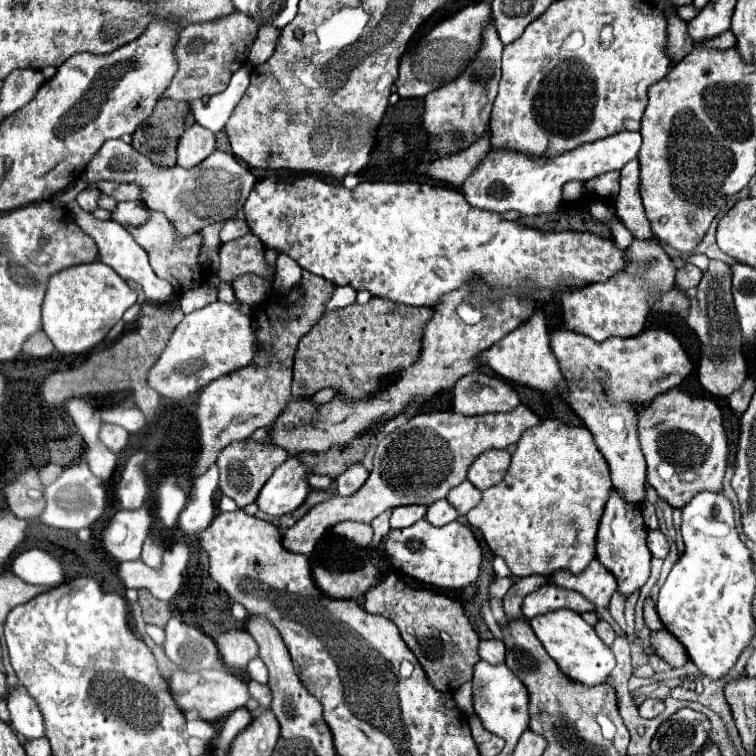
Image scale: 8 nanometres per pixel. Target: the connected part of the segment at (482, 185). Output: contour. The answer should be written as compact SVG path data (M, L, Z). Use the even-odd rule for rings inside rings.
M621 132L593 144L579 146L555 158L527 158L513 150L491 150L487 158L483 158L479 168L471 174L471 178L463 182L461 194L469 200L469 204L497 214L503 214L507 210L517 210L523 216L553 214L563 202L563 184L571 180L589 182L601 174L621 170L627 162L637 158L639 148L639 132Z

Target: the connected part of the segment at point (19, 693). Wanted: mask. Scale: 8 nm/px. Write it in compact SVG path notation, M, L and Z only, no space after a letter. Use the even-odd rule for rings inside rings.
M23 684L15 686L15 690L9 692L7 706L11 712L11 724L15 732L19 732L25 738L45 736L43 714Z

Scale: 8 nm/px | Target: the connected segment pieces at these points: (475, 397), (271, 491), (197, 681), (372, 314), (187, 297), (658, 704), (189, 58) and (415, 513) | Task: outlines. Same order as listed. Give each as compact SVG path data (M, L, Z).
M477 370L461 376L453 386L453 410L463 416L511 412L519 404L517 392L505 380Z
M289 456L281 468L275 470L275 474L265 482L257 496L257 506L269 516L281 516L287 512L293 512L297 506L301 506L309 494L309 484L305 476L309 474L309 468L297 464L297 458Z
M225 668L219 670L201 670L201 672L185 672L185 670L175 670L169 686L173 690L173 698L181 710L197 710L201 720L217 720L221 716L231 714L237 708L243 708L245 702L249 700L247 684L227 672Z
M371 298L365 306L353 304L345 308L337 308L331 312L323 312L319 322L311 328L311 332L299 342L295 352L295 366L293 366L293 398L311 398L315 392L323 388L333 388L337 398L347 398L349 402L373 398L385 386L383 380L399 370L411 366L421 352L423 330L427 322L433 318L433 308L411 308L401 306L397 302L389 302L387 298Z
M205 284L205 286L183 292L181 298L179 298L179 306L181 306L181 310L185 314L189 314L189 312L193 312L197 308L203 308L203 306L215 302L215 300L217 300L217 288Z
M645 700L641 706L639 706L639 714L643 716L643 718L655 718L655 716L659 716L661 712L663 712L663 700Z
M231 12L211 22L185 26L177 44L179 70L171 86L165 90L163 98L191 102L197 98L223 92L231 80L231 74L241 68L241 62L249 54L249 48L257 38L257 30L259 24L249 16L245 16L243 12Z
M411 504L411 506L395 508L391 514L391 528L397 530L397 528L413 526L421 518L425 518L425 514L427 514L427 506L423 506L423 504Z

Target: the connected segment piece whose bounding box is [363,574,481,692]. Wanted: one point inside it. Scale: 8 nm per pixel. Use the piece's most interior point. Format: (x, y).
(435, 628)

